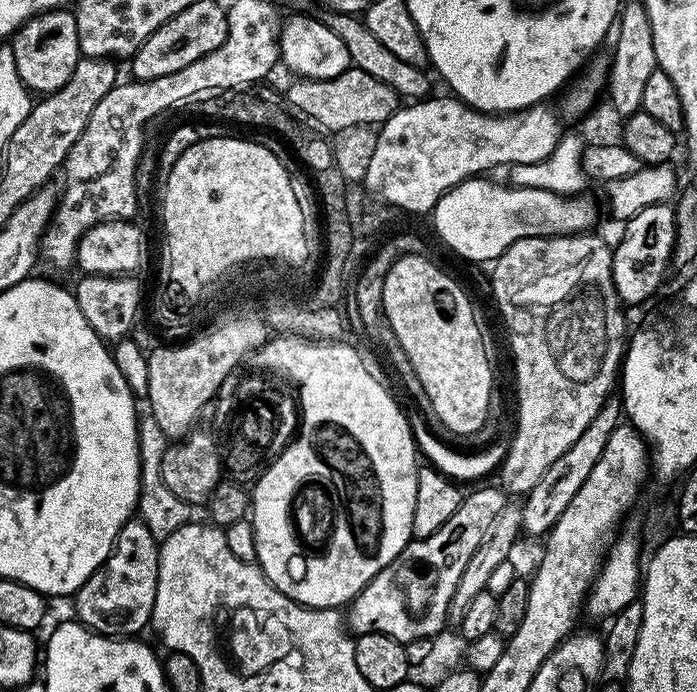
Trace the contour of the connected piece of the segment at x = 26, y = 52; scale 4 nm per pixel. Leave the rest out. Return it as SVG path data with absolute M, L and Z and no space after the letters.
M68 10L42 12L32 17L11 37L10 43L14 66L18 66L24 87L33 94L51 94L66 86L70 74L74 74L74 66L82 59L76 17Z

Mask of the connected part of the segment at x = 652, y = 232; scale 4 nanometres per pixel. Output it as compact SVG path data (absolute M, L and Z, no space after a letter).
M671 203L655 204L646 206L642 214L634 214L623 225L624 233L620 236L620 241L612 248L612 277L614 278L614 290L620 299L621 305L640 304L643 300L648 300L656 292L656 287L664 280L664 271L669 271L672 258L672 247L676 237L676 214Z

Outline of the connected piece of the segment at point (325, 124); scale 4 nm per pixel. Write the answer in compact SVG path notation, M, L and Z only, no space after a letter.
M351 66L329 80L296 78L291 82L293 84L286 91L287 100L300 111L301 116L329 133L343 134L349 130L363 129L364 124L379 126L392 117L402 104L401 97L390 90L386 82L378 82L378 78L370 78L370 74Z

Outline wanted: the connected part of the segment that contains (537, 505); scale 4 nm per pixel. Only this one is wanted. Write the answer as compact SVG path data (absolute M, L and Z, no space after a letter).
M610 394L604 400L603 406L594 414L594 422L582 430L582 438L562 454L562 458L556 459L546 474L538 478L538 486L534 486L527 492L522 500L522 526L527 535L543 537L552 531L552 527L562 518L562 510L570 506L570 501L574 494L582 487L582 482L586 482L590 470L594 470L594 462L602 458L602 450L606 450L606 442L610 442L610 434L619 424L622 423L622 400L619 395Z

